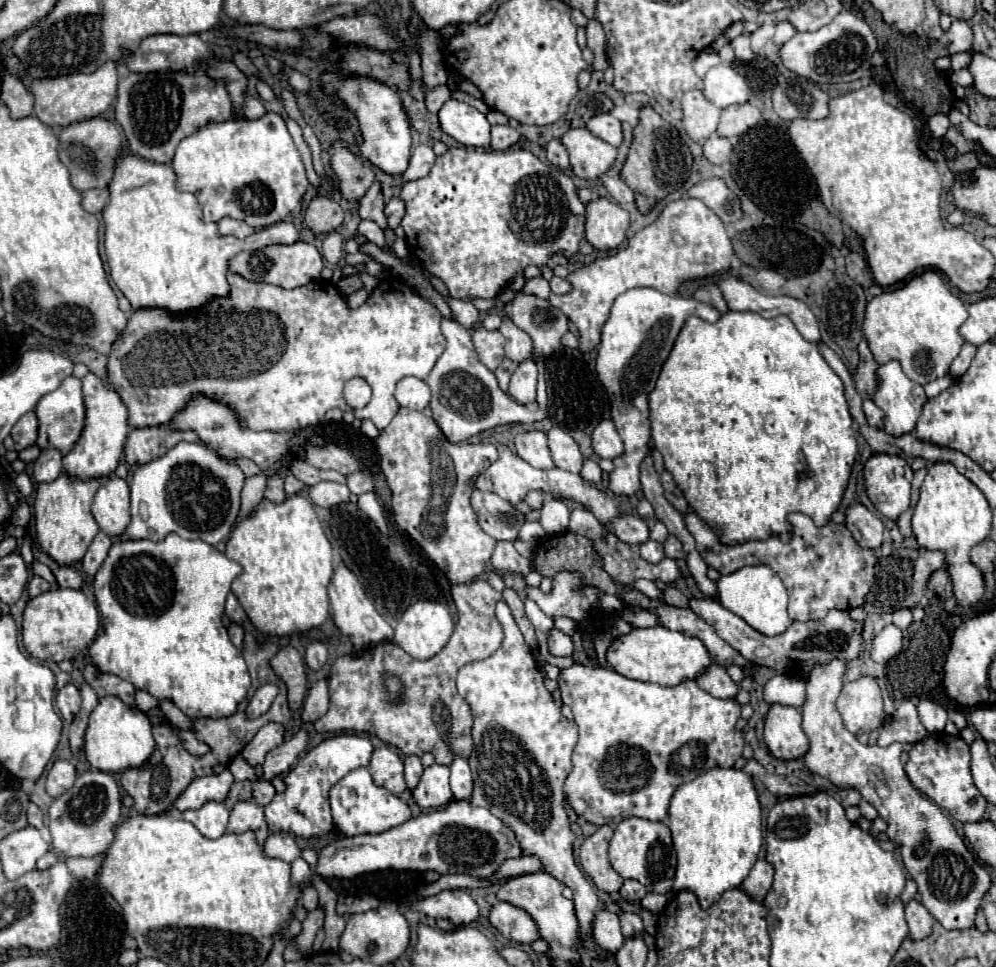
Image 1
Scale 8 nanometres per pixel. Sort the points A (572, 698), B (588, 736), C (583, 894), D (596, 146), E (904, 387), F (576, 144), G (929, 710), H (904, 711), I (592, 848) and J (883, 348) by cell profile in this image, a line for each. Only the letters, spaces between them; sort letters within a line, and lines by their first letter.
A B
C
D F
E
G
H
I
J

